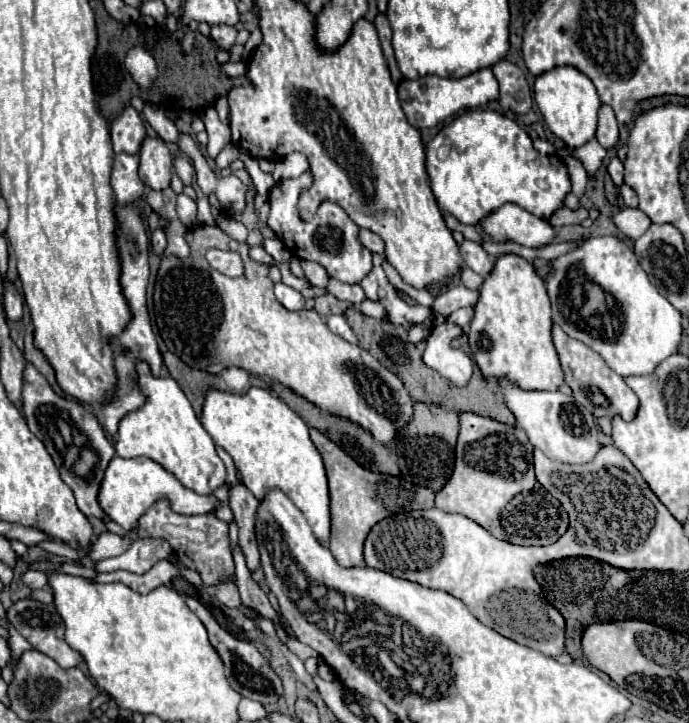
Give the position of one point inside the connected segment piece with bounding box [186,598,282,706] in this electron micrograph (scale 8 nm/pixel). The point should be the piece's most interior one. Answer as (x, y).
(248, 673)

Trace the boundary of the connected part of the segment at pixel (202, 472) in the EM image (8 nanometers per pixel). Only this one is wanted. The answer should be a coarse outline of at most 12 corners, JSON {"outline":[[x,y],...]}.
{"outline":[[138,362],[146,404],[122,418],[122,458],[158,462],[206,496],[226,482],[178,382]]}

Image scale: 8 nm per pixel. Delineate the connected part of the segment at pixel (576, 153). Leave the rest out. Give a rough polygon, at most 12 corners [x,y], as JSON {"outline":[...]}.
{"outline":[[596,138],[578,150],[560,150],[562,158],[574,156],[594,178],[608,152]]}

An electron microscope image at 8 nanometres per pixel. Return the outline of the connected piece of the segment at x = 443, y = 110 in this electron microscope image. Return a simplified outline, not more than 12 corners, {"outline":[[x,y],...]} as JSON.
{"outline":[[490,68],[460,80],[398,84],[408,122],[420,128],[498,100]]}

